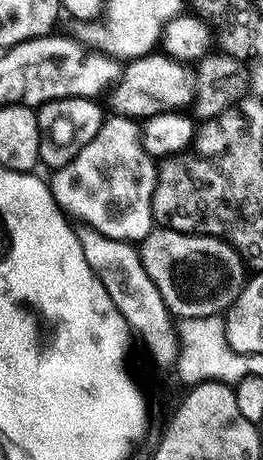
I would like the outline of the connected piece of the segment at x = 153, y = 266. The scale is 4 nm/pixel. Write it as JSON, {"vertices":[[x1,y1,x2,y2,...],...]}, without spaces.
{"vertices":[[156,226,139,241,138,253,150,282,154,282,162,302,176,318,223,313,235,304,246,283,246,265,240,255,213,236,175,232,167,226]]}

